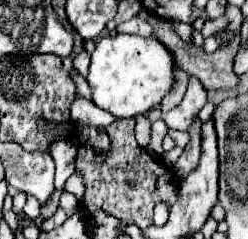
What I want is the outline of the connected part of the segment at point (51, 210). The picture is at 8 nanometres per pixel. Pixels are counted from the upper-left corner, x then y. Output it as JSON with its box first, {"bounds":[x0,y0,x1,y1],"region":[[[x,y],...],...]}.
{"bounds":[40,189,62,220],"region":[[[55,189],[50,201],[48,201],[45,206],[41,207],[40,218],[46,220],[55,213],[55,209],[57,209],[57,201],[59,201],[61,193],[62,191]]]}

